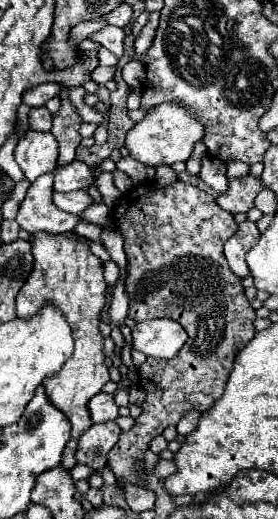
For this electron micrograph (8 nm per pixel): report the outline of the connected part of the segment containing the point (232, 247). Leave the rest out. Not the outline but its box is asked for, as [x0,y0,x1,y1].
[225,221,259,277]

